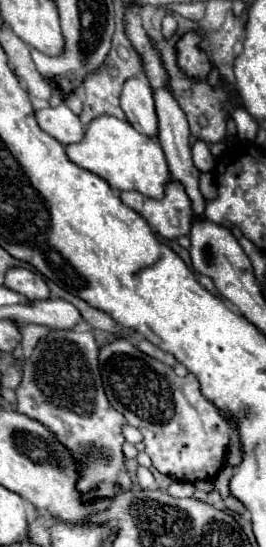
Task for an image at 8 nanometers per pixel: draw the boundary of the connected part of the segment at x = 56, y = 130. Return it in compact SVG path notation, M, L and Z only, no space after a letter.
M65 103L59 105L59 107L39 109L35 115L37 115L39 127L63 145L77 143L85 137L83 123L79 121L79 117Z

